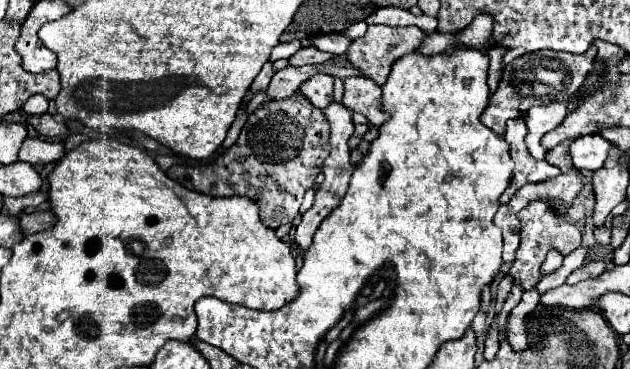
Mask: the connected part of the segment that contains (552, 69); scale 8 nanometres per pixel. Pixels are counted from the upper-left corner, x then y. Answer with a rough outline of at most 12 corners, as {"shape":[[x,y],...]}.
{"shape":[[541,50],[505,66],[481,122],[503,136],[531,106],[569,102],[585,54]]}

